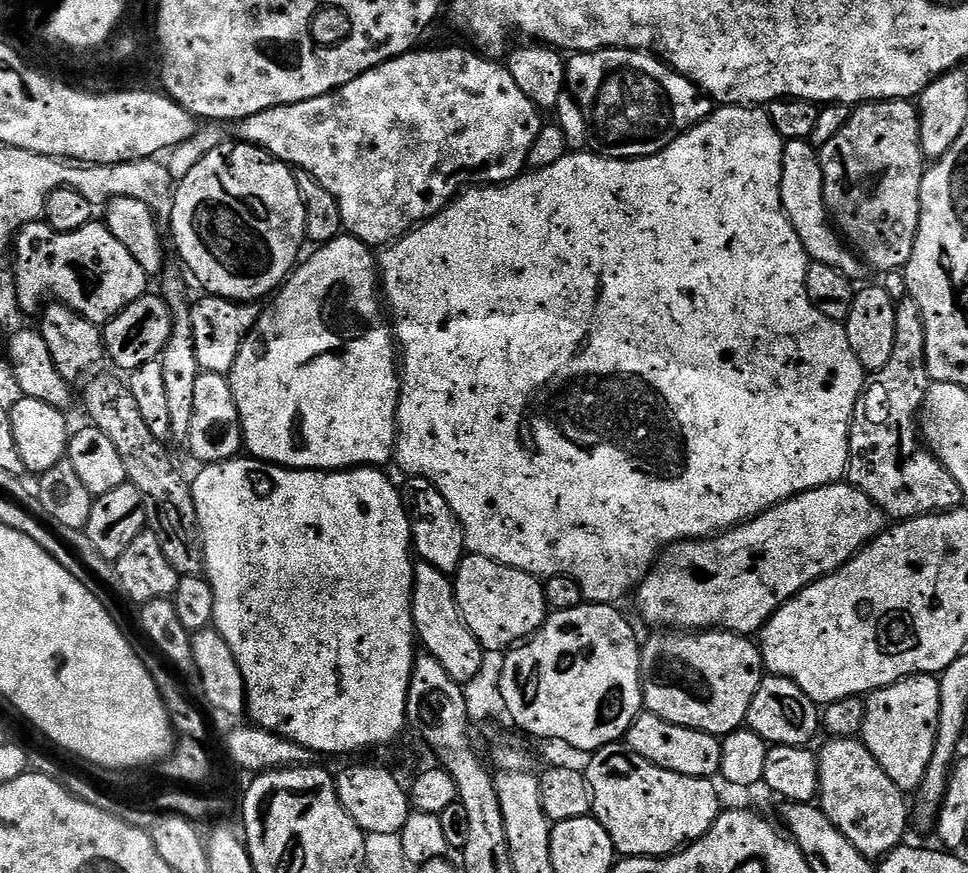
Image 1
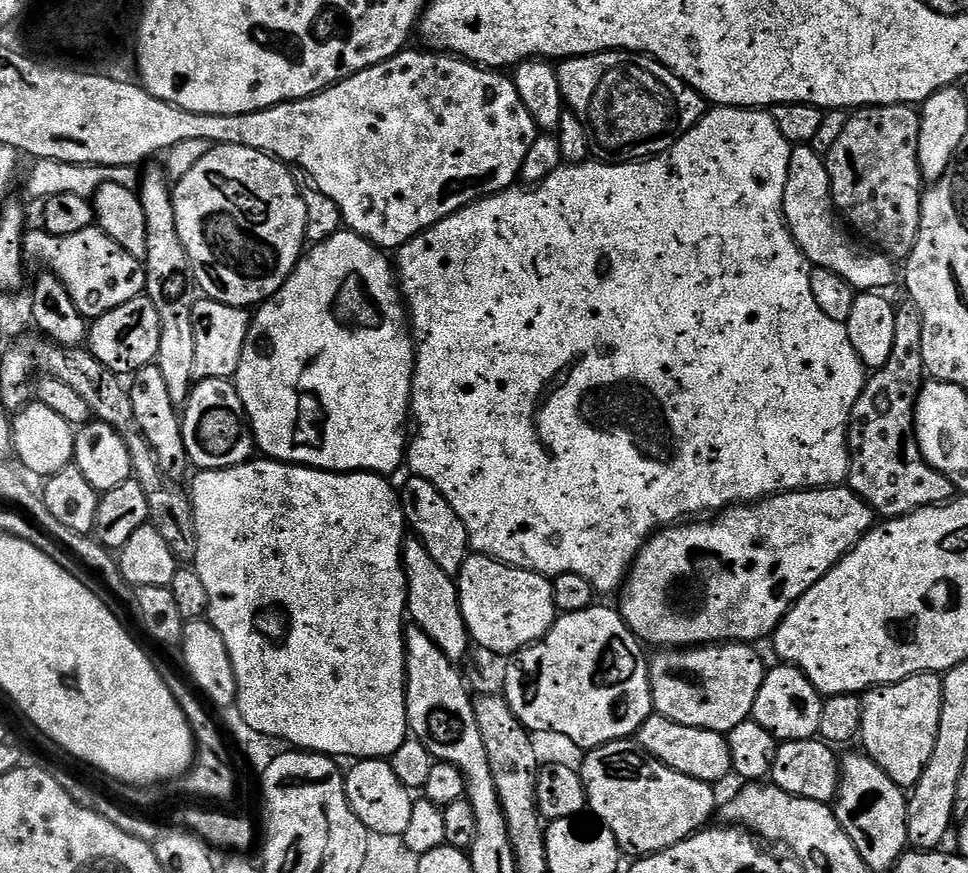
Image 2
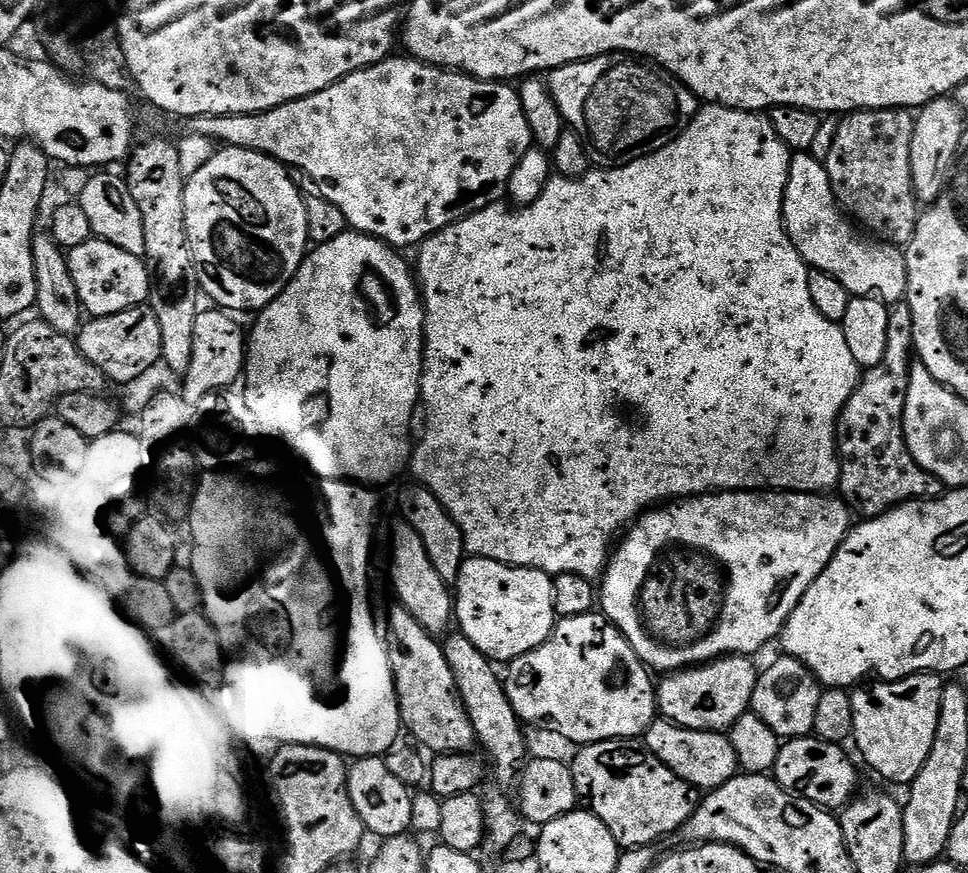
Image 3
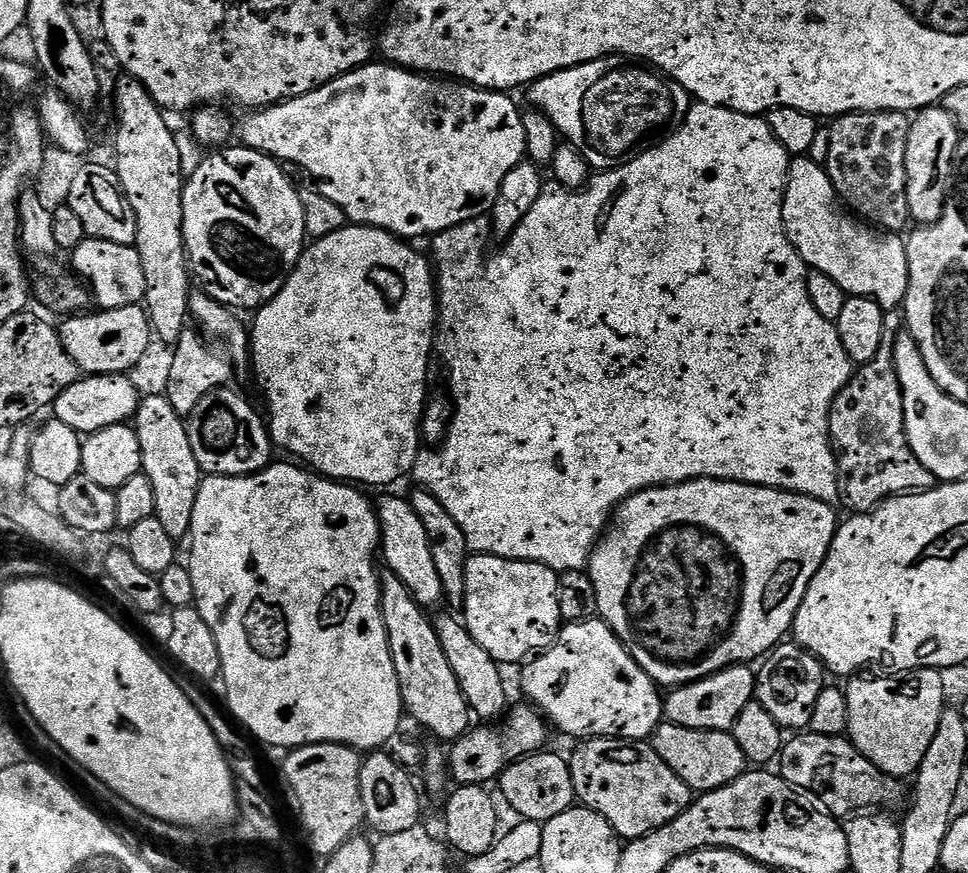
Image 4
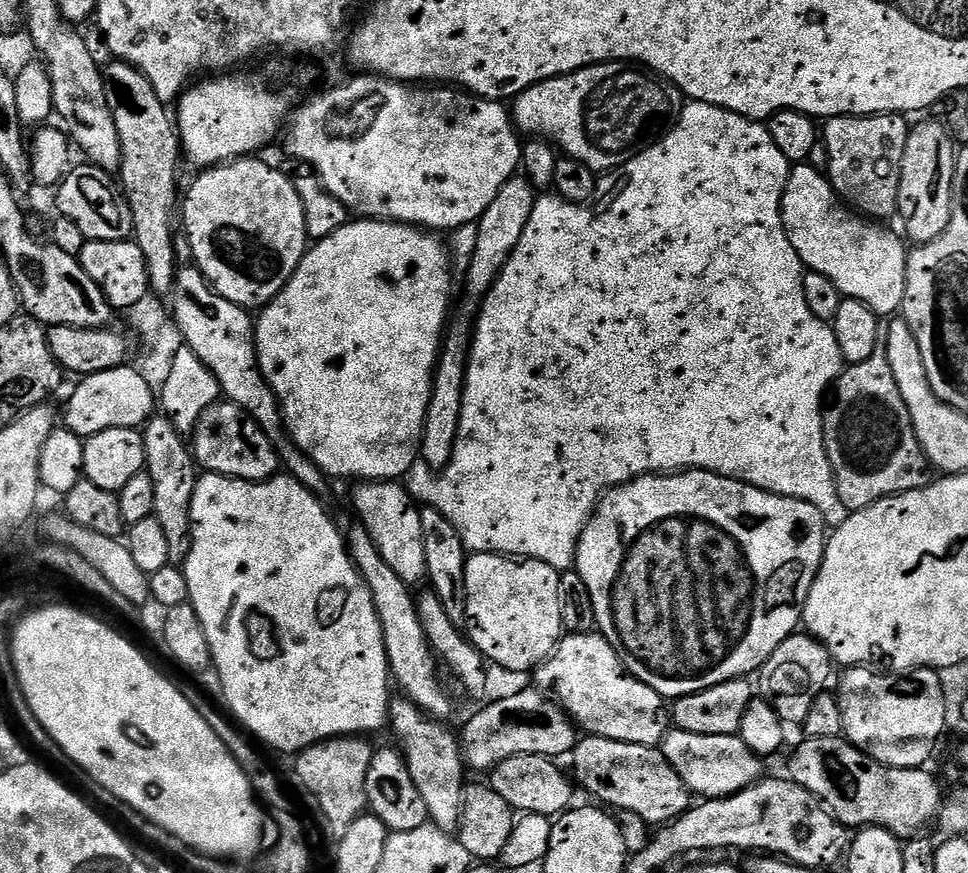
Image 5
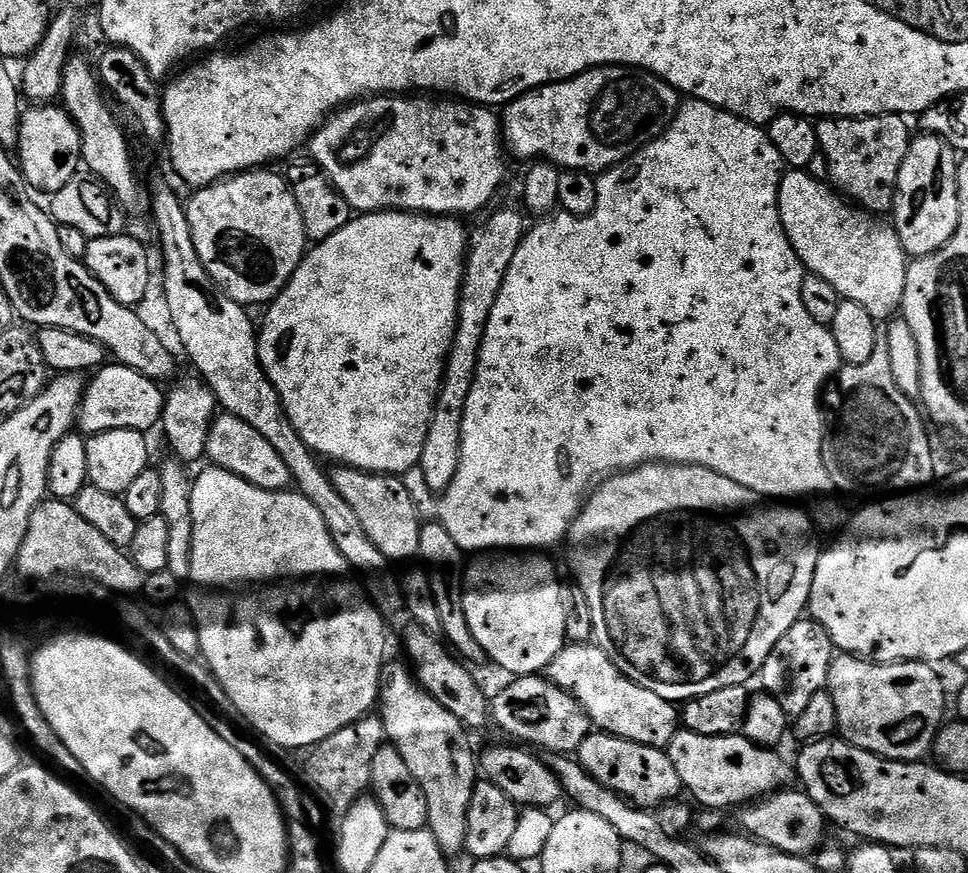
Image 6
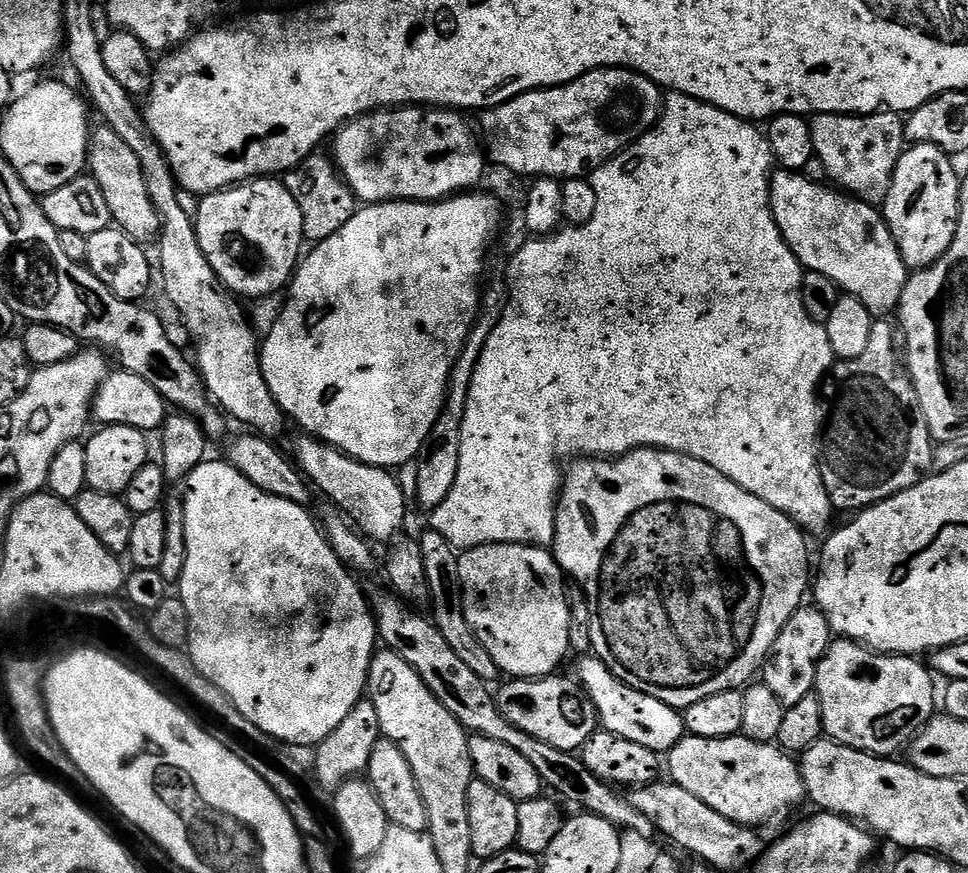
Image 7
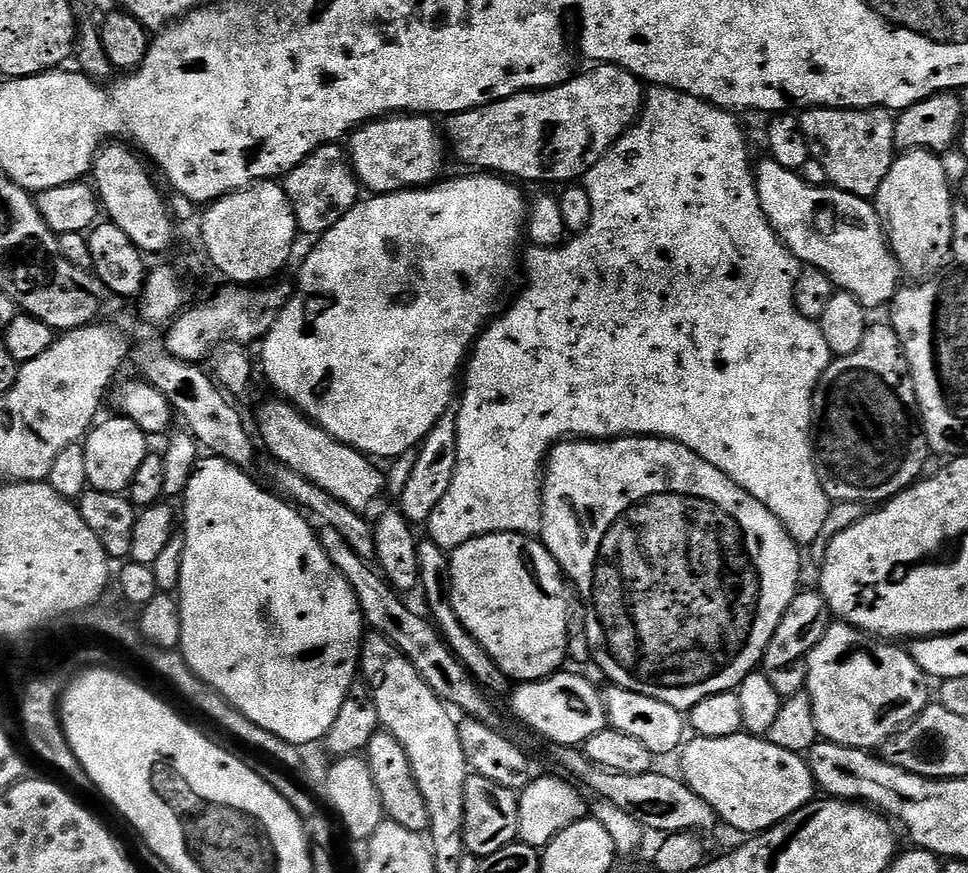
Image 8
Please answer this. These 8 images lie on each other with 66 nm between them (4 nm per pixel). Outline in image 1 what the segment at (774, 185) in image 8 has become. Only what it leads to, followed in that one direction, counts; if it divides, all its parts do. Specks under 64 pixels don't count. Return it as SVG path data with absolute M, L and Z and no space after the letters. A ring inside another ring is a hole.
M790 140L784 146L782 162L782 206L796 233L802 238L804 249L815 263L834 266L854 282L866 272L863 259L846 243L838 231L824 197L824 171L818 149L808 140Z

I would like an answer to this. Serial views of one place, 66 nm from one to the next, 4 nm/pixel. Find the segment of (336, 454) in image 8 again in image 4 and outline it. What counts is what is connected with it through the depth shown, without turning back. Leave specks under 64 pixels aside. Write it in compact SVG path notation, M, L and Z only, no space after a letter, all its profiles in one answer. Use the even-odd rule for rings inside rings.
M384 496L378 500L380 517L380 548L382 560L385 560L387 571L398 574L402 578L402 586L410 590L412 597L425 610L437 607L436 603L444 600L442 578L438 578L438 566L434 566L434 554L430 554L430 538L426 534L426 526L422 526L422 518L414 514L411 499L400 496Z

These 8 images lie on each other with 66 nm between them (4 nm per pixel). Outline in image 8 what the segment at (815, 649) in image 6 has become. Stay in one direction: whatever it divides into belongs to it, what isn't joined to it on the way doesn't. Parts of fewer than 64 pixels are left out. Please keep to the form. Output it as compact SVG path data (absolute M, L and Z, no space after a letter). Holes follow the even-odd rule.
M801 590L790 602L778 630L774 630L774 638L768 643L768 649L764 651L762 661L762 671L766 678L774 685L774 690L778 690L781 698L787 698L805 691L808 683L807 661L810 650L822 642L830 623L830 613L828 603L823 594L818 590Z

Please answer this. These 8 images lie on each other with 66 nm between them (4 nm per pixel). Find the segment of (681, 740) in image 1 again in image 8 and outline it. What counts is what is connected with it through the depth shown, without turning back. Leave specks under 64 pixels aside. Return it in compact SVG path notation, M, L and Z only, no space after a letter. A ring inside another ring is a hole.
M737 734L726 738L692 738L683 745L680 756L680 772L685 784L702 802L711 806L721 821L724 820L736 832L759 834L769 832L776 824L781 824L798 810L817 799L816 780L807 759L801 753L782 750L782 746L774 746L767 738Z

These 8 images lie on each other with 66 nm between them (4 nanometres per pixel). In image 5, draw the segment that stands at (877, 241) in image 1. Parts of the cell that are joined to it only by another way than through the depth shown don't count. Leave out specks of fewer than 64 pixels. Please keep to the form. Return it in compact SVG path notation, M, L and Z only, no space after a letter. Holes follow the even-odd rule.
M885 114L883 116L830 116L822 124L822 141L829 151L829 164L826 175L832 181L832 188L845 204L857 213L876 222L887 221L887 216L895 217L900 206L900 175L902 158L910 124L903 115Z

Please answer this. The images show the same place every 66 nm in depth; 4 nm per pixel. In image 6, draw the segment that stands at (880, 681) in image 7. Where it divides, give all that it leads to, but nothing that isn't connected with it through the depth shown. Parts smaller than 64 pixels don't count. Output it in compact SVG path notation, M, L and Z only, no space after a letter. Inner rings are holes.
M837 655L830 666L826 691L834 702L839 735L849 744L887 760L923 761L946 720L944 684L936 670L918 660L873 664L859 656Z

